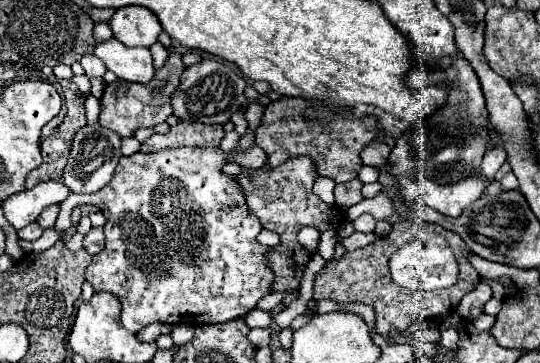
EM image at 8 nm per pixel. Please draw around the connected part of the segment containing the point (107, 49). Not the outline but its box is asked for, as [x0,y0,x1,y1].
[94,38,154,84]

